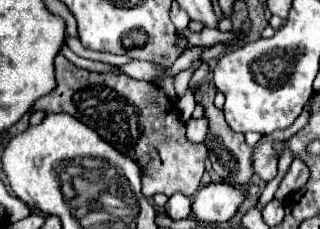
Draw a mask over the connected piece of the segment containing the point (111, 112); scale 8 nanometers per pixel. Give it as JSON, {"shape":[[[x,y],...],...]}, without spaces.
{"shape":[[[62,54],[56,56],[56,80],[58,86],[48,96],[40,98],[30,112],[66,112],[76,116],[94,128],[104,140],[114,144],[114,148],[130,154],[142,168],[142,194],[146,198],[152,198],[156,192],[166,196],[172,196],[174,192],[192,196],[198,190],[208,150],[205,144],[192,144],[186,138],[186,124],[180,120],[178,108],[174,102],[170,102],[160,86],[134,80],[126,74],[116,76],[94,72],[92,90],[92,72],[70,64]]]}

